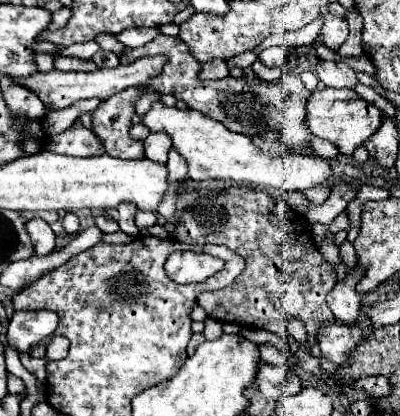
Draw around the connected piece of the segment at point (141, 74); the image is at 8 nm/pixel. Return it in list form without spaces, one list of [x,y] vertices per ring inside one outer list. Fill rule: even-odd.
[[[157,55],[157,57],[151,57],[151,59],[137,59],[133,61],[131,65],[119,65],[115,69],[97,69],[97,71],[91,71],[91,73],[77,73],[77,71],[49,71],[49,73],[33,73],[33,77],[27,77],[27,79],[17,79],[21,85],[33,89],[39,99],[45,103],[45,105],[51,105],[53,109],[61,109],[61,107],[67,107],[67,105],[73,105],[75,101],[79,99],[91,99],[91,97],[99,97],[99,99],[107,99],[115,93],[121,93],[123,89],[131,87],[131,85],[143,85],[149,77],[153,77],[153,73],[159,73],[161,71],[161,65],[165,63],[165,57]]]

